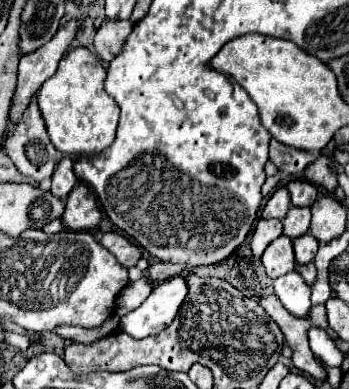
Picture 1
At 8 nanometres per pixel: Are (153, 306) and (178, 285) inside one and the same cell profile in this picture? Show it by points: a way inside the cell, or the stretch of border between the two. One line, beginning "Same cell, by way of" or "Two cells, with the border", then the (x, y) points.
Same cell, by way of (162, 297)

